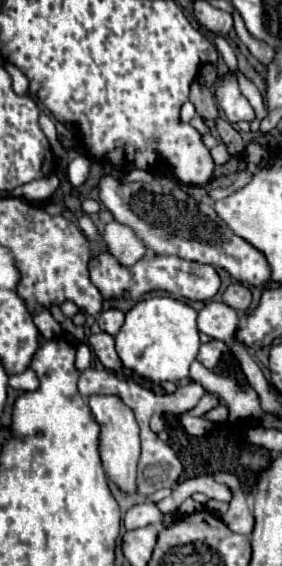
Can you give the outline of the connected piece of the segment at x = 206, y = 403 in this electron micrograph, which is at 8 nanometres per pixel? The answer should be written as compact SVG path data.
M203 396L203 398L199 400L199 404L197 404L195 408L191 408L189 412L185 412L185 414L189 414L189 416L201 416L203 412L211 410L213 406L217 406L217 400L215 400L213 396Z

